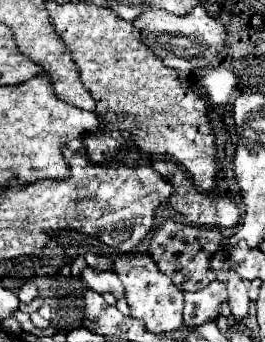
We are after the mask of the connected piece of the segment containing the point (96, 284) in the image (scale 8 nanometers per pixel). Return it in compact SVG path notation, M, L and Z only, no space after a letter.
M89 265L81 271L79 279L89 287L89 289L95 289L97 293L105 293L109 291L113 297L121 299L125 295L123 291L123 285L119 281L119 277L113 273L113 271L97 271L97 269L91 269Z

